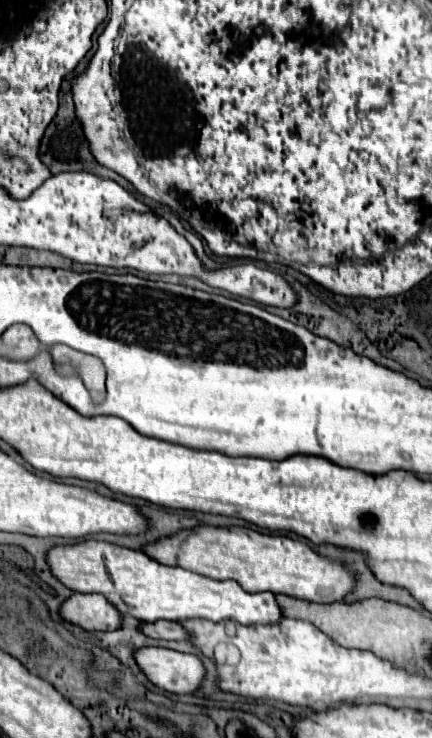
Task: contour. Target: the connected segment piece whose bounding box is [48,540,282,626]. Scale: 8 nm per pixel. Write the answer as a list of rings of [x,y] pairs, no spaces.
[[[86,540],[72,546],[58,546],[48,552],[48,564],[52,574],[76,592],[104,594],[122,614],[132,614],[142,622],[156,620],[192,620],[204,618],[212,622],[234,620],[240,624],[278,624],[282,620],[282,608],[272,592],[246,592],[234,580],[212,580],[202,574],[194,574],[180,566],[164,566],[144,552],[122,548],[108,542]]]

